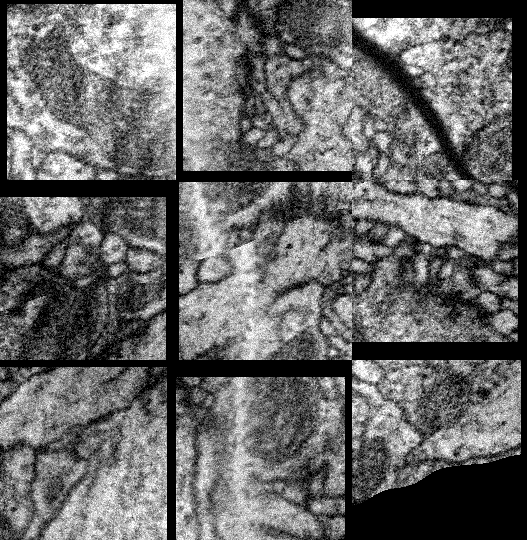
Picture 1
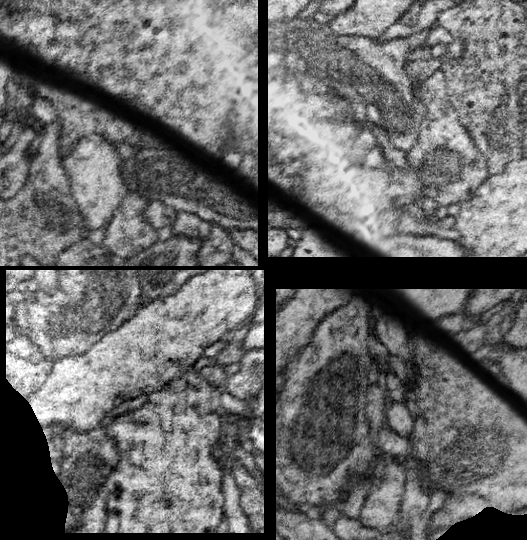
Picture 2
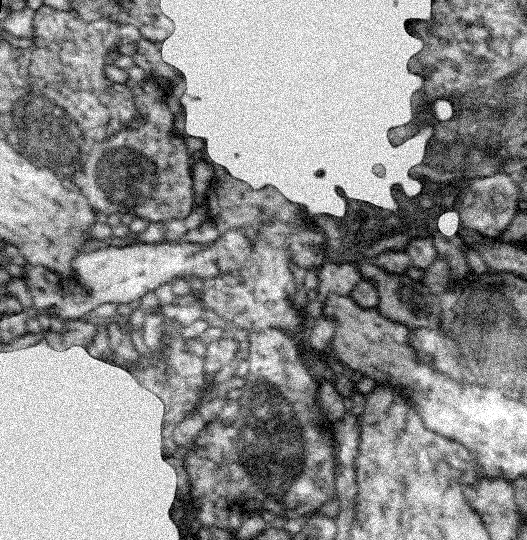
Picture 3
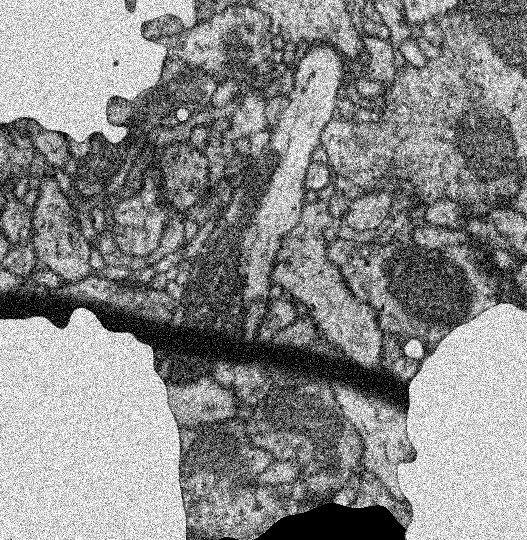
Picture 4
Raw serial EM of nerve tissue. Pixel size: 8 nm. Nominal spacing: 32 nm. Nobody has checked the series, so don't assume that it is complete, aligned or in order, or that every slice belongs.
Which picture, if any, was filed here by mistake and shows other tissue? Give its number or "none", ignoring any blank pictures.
none

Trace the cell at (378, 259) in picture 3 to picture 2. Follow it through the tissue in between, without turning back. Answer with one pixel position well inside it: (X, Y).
(188, 225)

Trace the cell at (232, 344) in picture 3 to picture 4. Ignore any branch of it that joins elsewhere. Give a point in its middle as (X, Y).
(367, 212)

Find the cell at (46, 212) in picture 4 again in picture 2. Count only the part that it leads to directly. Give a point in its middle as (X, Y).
(250, 14)

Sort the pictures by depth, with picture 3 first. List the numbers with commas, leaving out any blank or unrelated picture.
3, 1, 2, 4

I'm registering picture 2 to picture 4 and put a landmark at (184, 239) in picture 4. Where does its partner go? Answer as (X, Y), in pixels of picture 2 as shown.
(288, 163)

